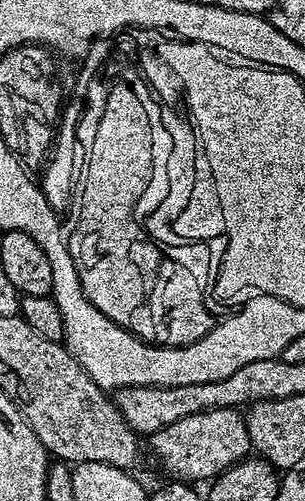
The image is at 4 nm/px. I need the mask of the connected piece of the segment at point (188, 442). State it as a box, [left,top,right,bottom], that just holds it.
[148,409,252,480]

